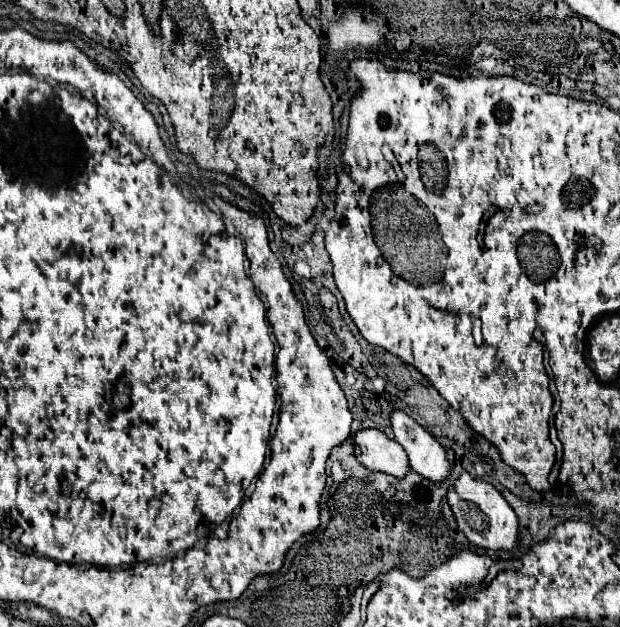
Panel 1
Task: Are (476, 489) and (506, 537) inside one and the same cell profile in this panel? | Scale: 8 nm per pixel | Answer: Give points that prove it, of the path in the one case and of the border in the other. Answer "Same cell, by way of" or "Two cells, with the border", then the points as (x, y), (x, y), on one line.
Same cell, by way of (494, 520)

